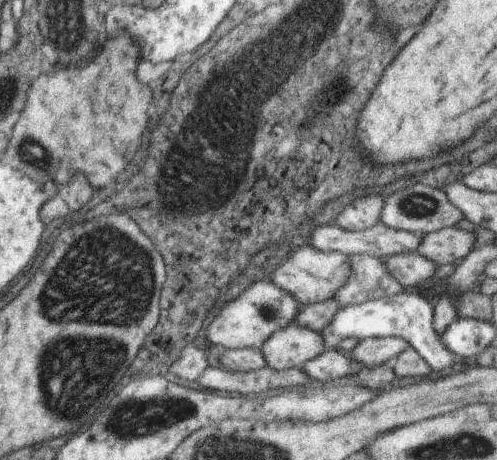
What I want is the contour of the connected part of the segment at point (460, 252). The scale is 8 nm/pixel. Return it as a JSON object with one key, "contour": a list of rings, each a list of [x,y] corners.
{"contour":[[[448,227],[424,235],[417,252],[438,266],[454,265],[474,249],[476,239],[474,231]]]}

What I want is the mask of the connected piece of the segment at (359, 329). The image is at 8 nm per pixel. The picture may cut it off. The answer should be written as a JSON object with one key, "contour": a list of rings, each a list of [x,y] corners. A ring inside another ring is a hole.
{"contour":[[[404,289],[391,297],[366,301],[360,305],[348,305],[340,309],[320,335],[323,336],[325,350],[335,349],[336,344],[346,337],[358,338],[359,341],[374,337],[400,337],[420,353],[434,372],[442,372],[453,365],[452,353],[442,344],[440,335],[434,330],[433,307],[434,301],[430,296],[414,289]]]}

